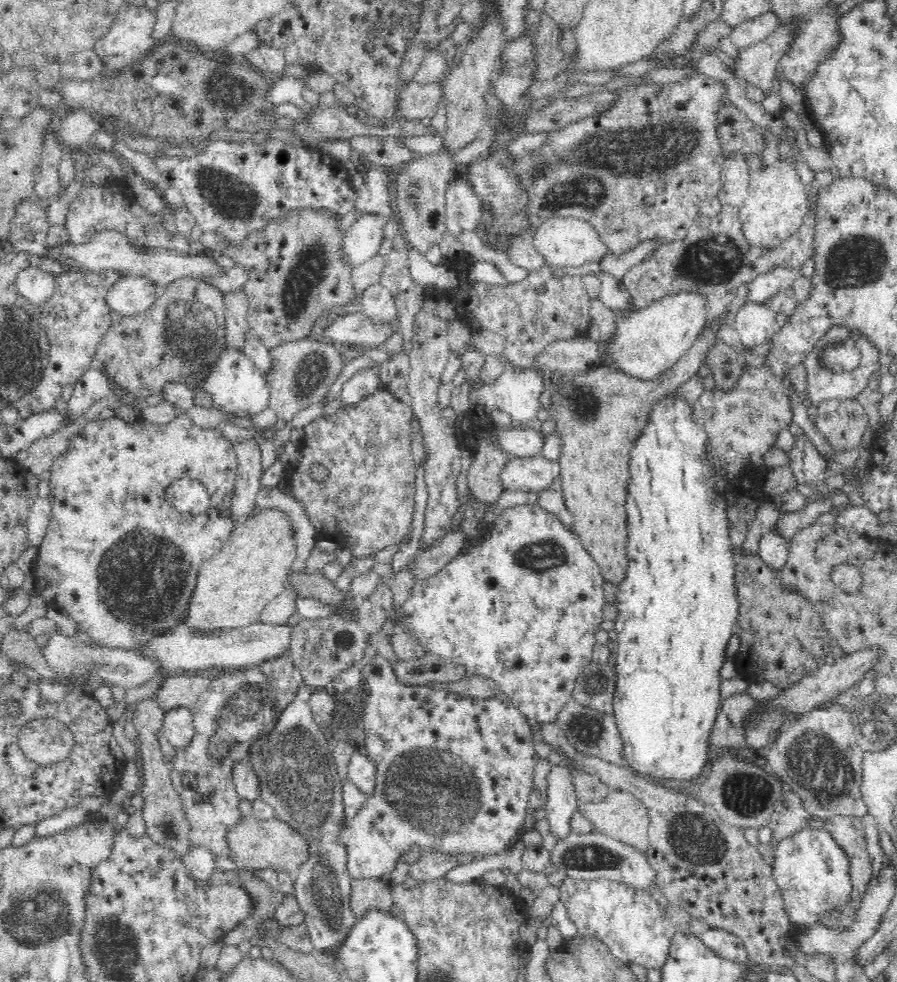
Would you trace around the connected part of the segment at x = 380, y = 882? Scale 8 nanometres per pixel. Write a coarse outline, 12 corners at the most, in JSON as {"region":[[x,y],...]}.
{"region":[[388,879],[352,881],[352,912],[391,915]]}

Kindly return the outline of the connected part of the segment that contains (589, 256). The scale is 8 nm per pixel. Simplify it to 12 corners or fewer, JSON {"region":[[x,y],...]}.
{"region":[[544,217],[529,235],[552,268],[602,262],[587,222]]}

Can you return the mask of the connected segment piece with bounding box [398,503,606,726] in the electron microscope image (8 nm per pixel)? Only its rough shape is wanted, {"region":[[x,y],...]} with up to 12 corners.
{"region":[[501,511],[399,627],[552,724],[604,578],[556,515]]}

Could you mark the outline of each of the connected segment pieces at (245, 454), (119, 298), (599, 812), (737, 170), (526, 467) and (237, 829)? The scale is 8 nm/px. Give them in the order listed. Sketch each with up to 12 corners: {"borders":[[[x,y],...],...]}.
{"borders":[[[254,440],[235,443],[239,470],[227,514],[254,510],[263,472]],[[126,276],[106,301],[121,317],[140,315],[159,293],[148,276]],[[611,790],[577,810],[594,830],[647,857],[650,816],[631,793]],[[740,152],[721,166],[718,198],[744,207],[750,167]],[[542,454],[510,458],[500,470],[504,491],[538,492],[559,476]],[[261,797],[228,832],[238,868],[296,875],[311,859],[308,839]]]}

